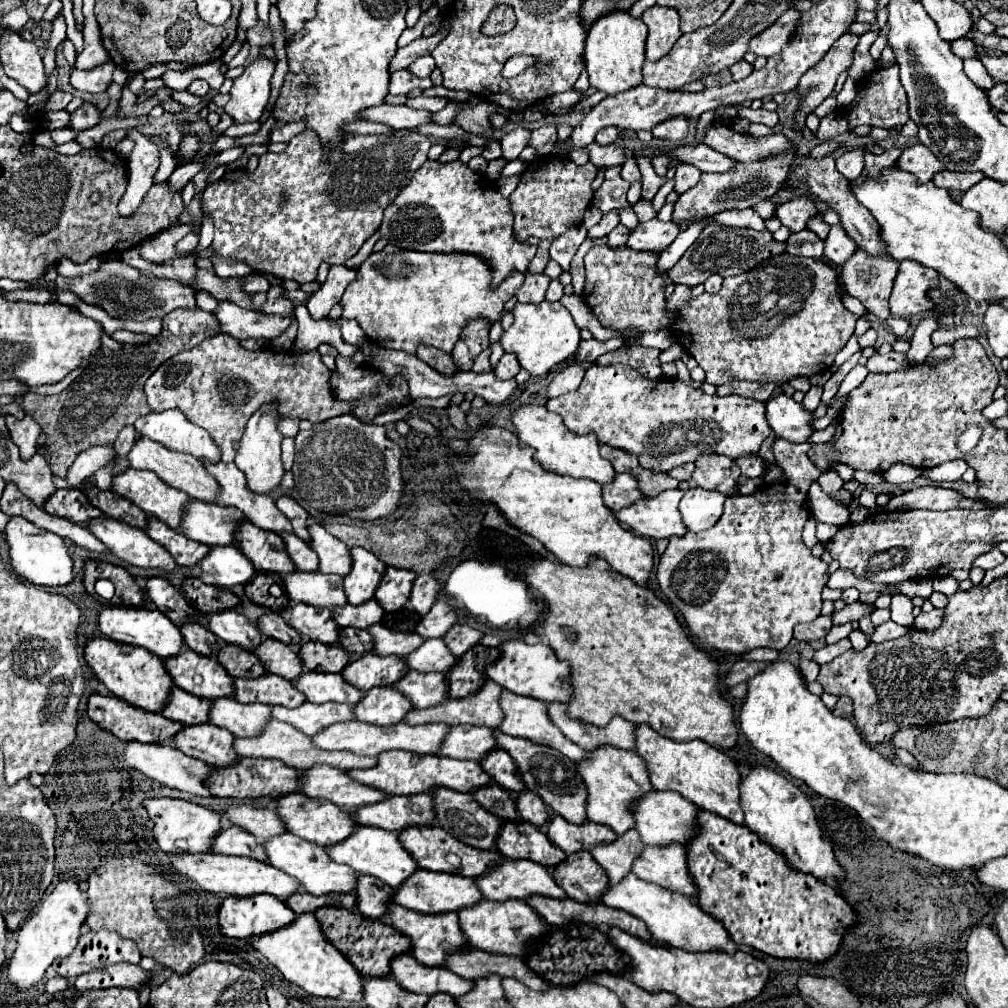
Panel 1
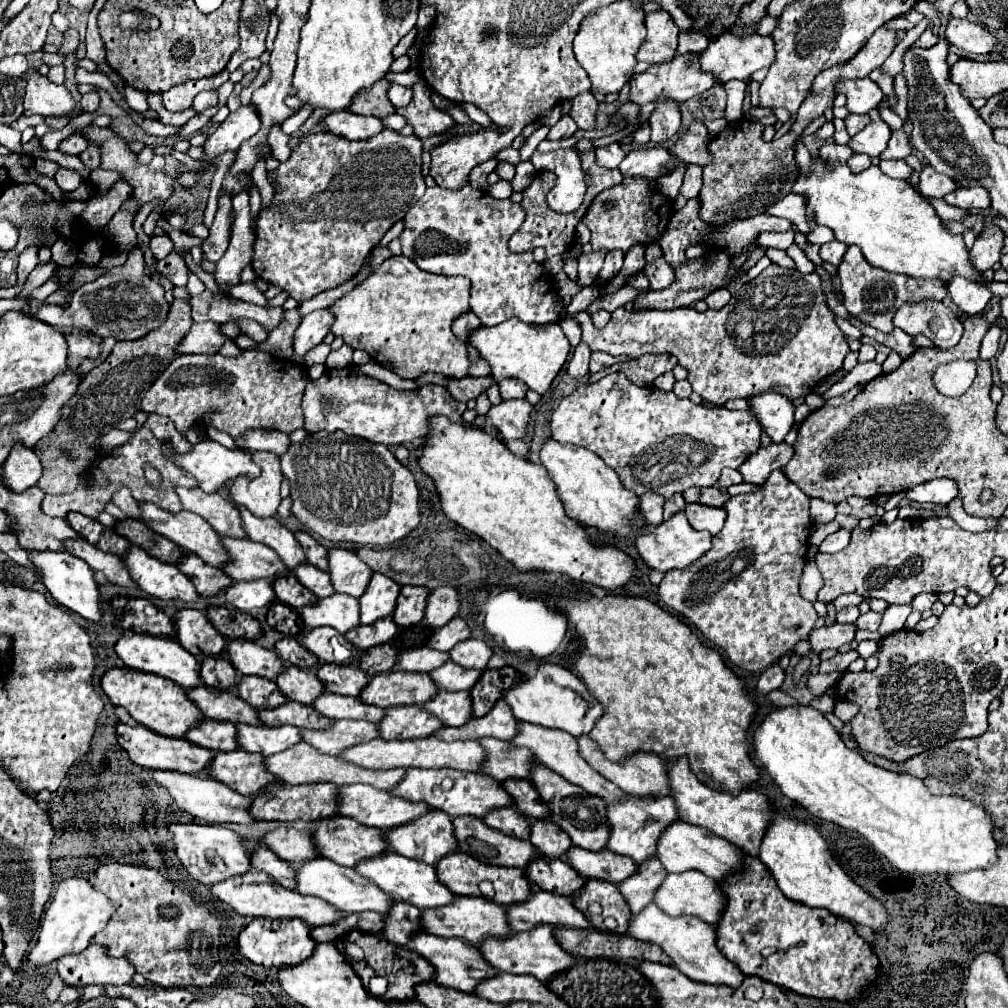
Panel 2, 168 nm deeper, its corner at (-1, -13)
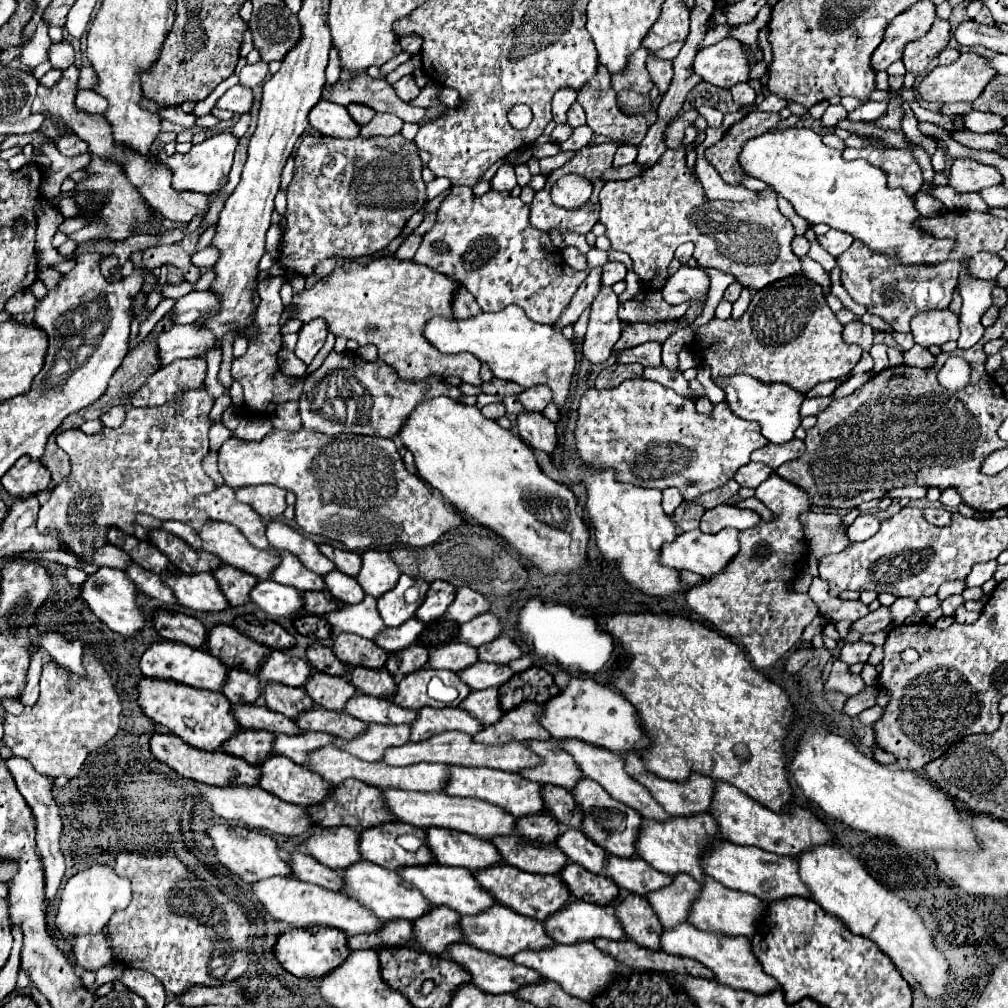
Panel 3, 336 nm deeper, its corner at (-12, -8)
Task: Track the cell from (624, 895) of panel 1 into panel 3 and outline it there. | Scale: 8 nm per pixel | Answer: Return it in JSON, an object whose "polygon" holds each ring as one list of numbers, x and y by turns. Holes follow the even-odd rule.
{"polygon":[[682,921,682,923,662,931,660,945,666,953,680,953,684,957,692,957,692,959,700,961,702,965,712,969,714,979,722,985,728,985,734,989,744,989,744,991,750,991,756,995,770,993,772,989,778,987,778,983,762,971,762,965,756,961,756,957,750,949,748,937,730,937,730,935,722,935,722,933,712,933,712,931,706,933,706,931,696,929,692,923]]}

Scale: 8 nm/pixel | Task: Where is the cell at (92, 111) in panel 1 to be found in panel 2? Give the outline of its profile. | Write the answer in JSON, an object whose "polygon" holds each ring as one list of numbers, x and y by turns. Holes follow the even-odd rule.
{"polygon":[[71,134,71,136,67,136,65,140,61,140,59,150,61,150,63,154,79,156,87,146,89,146,89,144,85,142,85,138,83,138,83,136,79,136,79,134]]}

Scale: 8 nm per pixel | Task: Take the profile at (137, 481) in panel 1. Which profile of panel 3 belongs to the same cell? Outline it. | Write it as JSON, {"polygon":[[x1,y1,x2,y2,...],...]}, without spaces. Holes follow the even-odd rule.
{"polygon":[[210,519,198,537,202,539,204,551,218,555,222,563,252,573,258,579,268,579,268,573,278,565,278,553,274,549,256,549,230,523]]}

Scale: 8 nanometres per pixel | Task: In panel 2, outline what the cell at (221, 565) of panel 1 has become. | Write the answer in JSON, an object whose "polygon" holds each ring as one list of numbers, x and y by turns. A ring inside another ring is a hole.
{"polygon":[[269,580,255,582,233,582,225,590,227,602,231,602,241,612,251,612,255,608,269,608,275,602,275,592]]}

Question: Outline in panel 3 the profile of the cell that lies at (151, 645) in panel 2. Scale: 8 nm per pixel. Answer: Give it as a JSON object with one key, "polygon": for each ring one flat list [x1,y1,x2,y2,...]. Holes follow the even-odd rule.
{"polygon":[[156,641,152,643,140,659,140,669,144,677,152,677,152,679,172,679,178,683,186,683,190,687,196,689,208,689,208,691,220,691,226,679,226,665,220,663,220,659,208,655,208,651,204,649,194,649,188,647,184,643,176,643,176,641]]}

